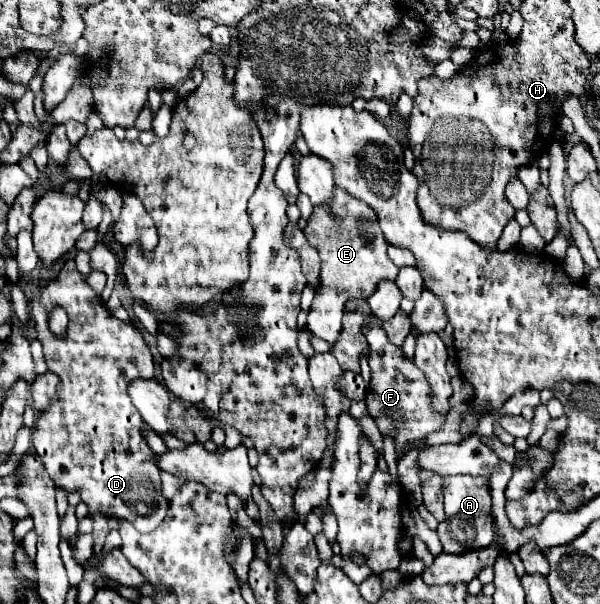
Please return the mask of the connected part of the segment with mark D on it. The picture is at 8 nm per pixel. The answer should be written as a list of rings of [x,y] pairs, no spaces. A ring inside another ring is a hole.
[[[72,259],[64,263],[56,279],[38,281],[28,305],[32,327],[38,341],[44,345],[48,369],[62,381],[56,395],[58,399],[54,399],[54,403],[40,415],[32,433],[32,445],[40,455],[48,475],[58,489],[66,493],[78,493],[80,499],[88,505],[90,517],[98,511],[104,515],[114,515],[118,519],[128,519],[140,533],[154,531],[166,517],[168,501],[160,491],[160,467],[156,467],[158,455],[148,447],[146,437],[142,435],[144,419],[130,403],[132,399],[128,399],[128,383],[132,383],[132,379],[154,377],[154,357],[144,343],[142,333],[130,323],[124,323],[108,313],[92,287],[88,287],[88,283],[82,279]],[[54,305],[64,307],[70,319],[64,335],[54,335],[48,329],[48,311]]]

